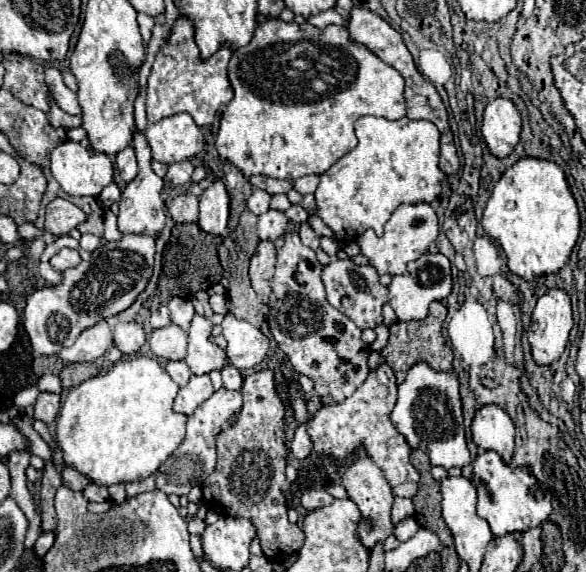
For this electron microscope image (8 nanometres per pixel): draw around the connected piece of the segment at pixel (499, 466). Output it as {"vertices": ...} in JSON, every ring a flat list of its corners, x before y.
{"vertices":[[483,451,475,463,475,477,477,477,477,515,483,517,493,535,501,537,507,533,527,531,531,527,541,525,551,515,551,499,539,487,537,479,523,469,513,469,495,451]]}

